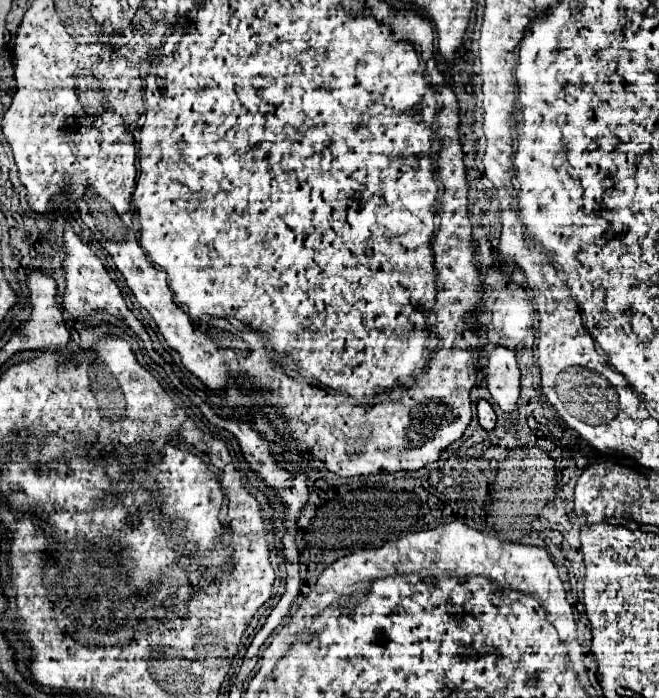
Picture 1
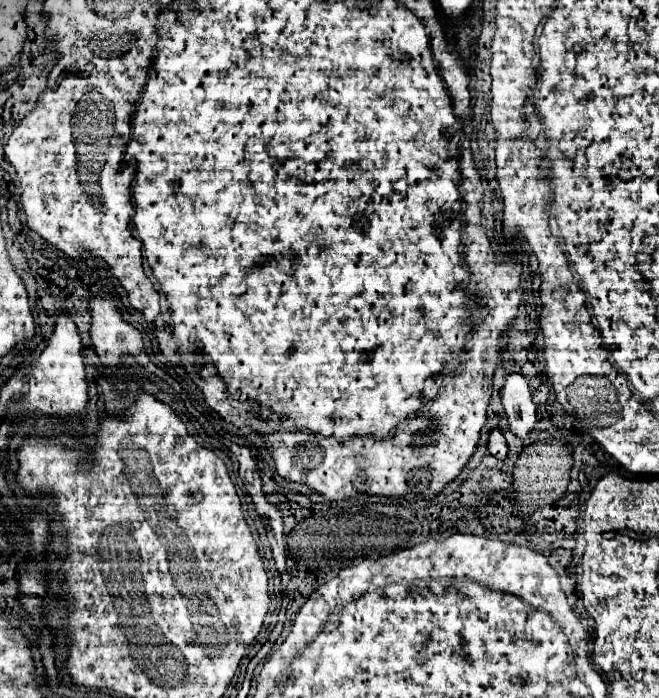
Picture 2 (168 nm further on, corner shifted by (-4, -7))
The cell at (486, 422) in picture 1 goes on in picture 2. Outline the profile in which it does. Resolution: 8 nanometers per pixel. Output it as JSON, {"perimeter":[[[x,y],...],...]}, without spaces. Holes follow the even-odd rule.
{"perimeter":[[[495,427],[495,429],[489,433],[487,449],[489,449],[489,453],[495,455],[497,459],[505,459],[505,457],[507,457],[507,443],[505,443],[505,437],[503,437],[503,433],[499,431],[499,427]]]}

